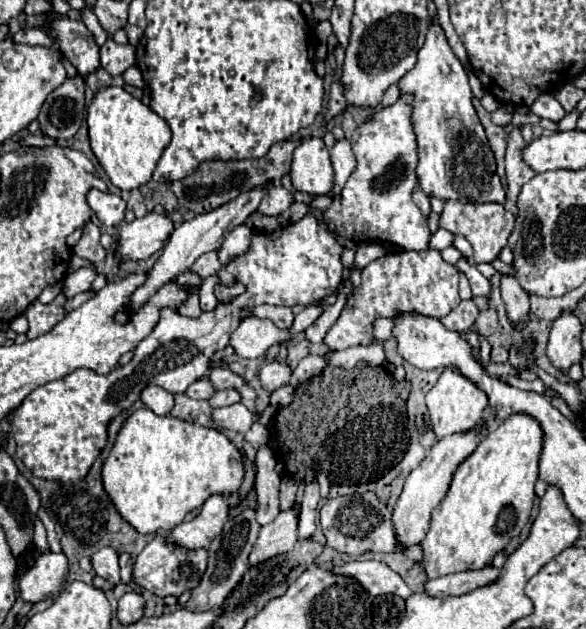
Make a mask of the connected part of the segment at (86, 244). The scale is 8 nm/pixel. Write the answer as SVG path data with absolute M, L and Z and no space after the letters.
M86 222L86 224L84 224L84 228L82 228L82 238L80 238L80 242L74 246L74 254L78 254L80 258L90 260L92 264L104 260L106 250L104 250L102 244L100 244L100 230L98 230L98 226L96 226L94 222Z

